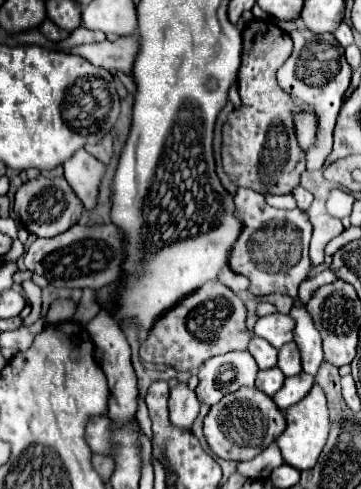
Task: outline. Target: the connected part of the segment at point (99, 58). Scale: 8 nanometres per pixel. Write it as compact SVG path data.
M125 35L115 41L103 41L103 43L89 43L79 45L75 49L69 49L67 53L83 55L87 61L97 63L97 67L105 67L107 71L123 71L131 75L135 57L139 53L139 37L137 35Z

